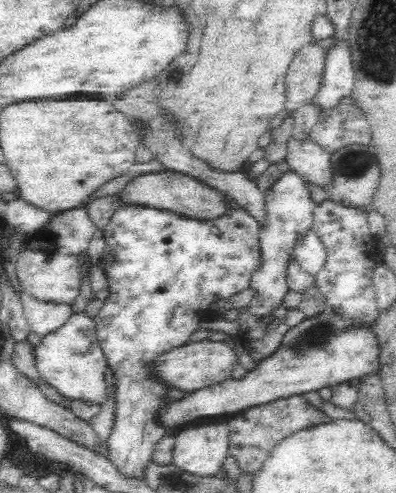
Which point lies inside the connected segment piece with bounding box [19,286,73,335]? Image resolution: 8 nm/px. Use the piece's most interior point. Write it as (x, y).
(42, 316)

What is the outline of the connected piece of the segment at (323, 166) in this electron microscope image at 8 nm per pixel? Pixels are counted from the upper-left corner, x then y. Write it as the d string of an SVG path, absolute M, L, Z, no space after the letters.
M292 132L285 136L283 142L285 142L283 161L289 170L295 172L302 180L311 180L325 186L331 175L329 152L309 136L296 137Z

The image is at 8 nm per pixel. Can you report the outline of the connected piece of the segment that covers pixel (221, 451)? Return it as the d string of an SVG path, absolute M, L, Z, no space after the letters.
M224 422L187 428L173 436L172 462L191 474L216 474L229 453L230 427Z

